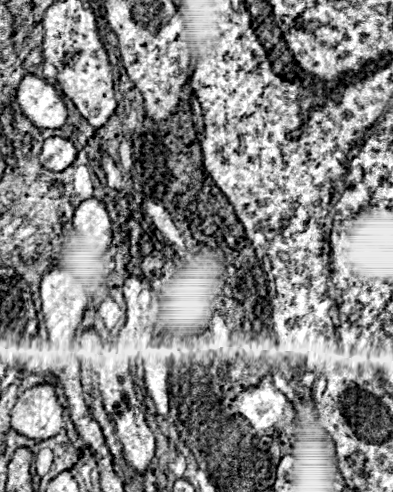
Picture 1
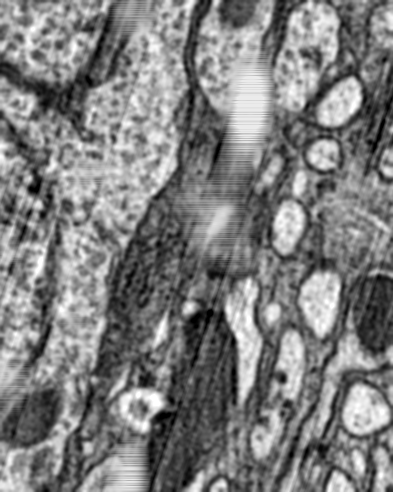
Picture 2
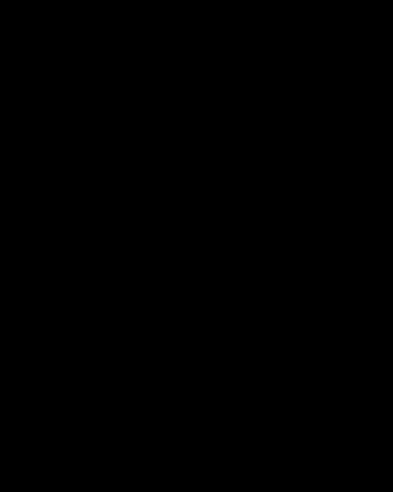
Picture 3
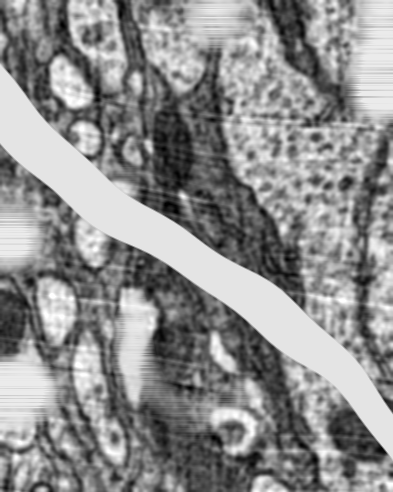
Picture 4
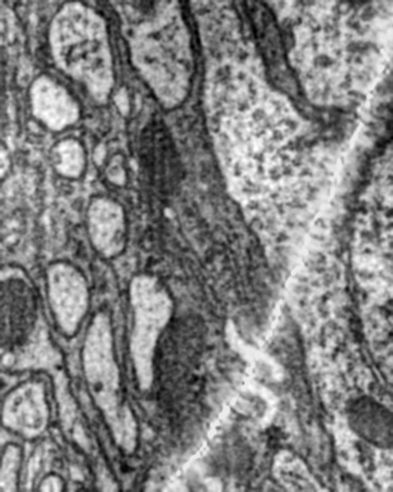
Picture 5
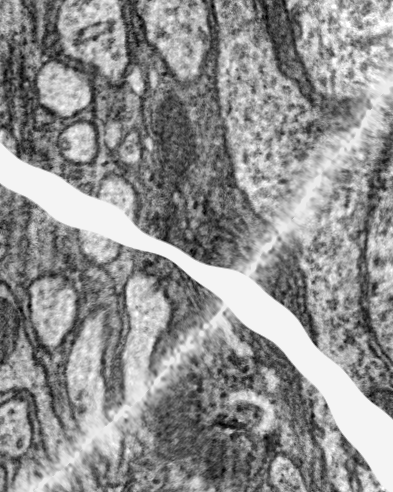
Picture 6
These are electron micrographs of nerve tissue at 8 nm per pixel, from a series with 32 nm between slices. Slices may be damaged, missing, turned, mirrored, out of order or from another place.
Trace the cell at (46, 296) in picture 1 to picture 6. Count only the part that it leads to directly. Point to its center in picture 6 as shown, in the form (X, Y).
(52, 302)

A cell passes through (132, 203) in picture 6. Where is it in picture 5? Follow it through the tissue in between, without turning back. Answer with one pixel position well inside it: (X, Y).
(108, 226)

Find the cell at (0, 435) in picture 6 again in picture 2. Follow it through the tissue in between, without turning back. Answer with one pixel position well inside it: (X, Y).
(363, 413)

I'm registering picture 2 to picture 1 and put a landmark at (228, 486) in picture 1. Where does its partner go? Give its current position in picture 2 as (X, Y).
(174, 485)

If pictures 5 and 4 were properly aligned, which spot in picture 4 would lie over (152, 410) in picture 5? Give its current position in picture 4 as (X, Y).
(141, 419)

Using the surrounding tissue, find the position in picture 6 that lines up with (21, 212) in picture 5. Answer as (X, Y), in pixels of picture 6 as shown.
(8, 226)

